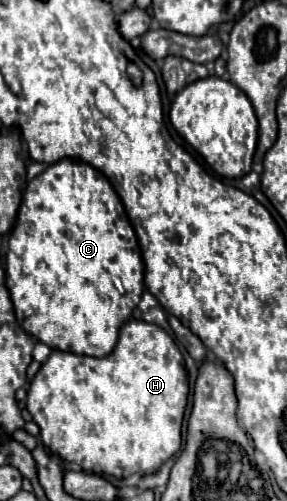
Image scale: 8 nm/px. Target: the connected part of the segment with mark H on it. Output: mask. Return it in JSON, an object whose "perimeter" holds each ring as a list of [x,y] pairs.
{"perimeter":[[[131,319],[127,321],[121,331],[119,331],[119,341],[115,345],[115,349],[107,355],[107,357],[87,357],[87,355],[75,355],[75,353],[65,353],[65,351],[51,351],[49,359],[41,365],[41,369],[37,371],[37,375],[31,379],[31,387],[27,391],[27,411],[33,415],[33,421],[39,425],[41,429],[41,441],[53,451],[57,453],[61,459],[77,463],[81,469],[91,471],[91,473],[105,473],[105,475],[113,475],[117,479],[121,479],[127,473],[147,473],[147,471],[157,471],[161,467],[161,463],[165,463],[171,455],[175,455],[181,447],[181,421],[183,421],[183,413],[187,407],[187,395],[189,395],[189,385],[187,385],[187,373],[183,367],[183,355],[181,351],[175,347],[175,341],[157,325],[153,323],[145,323],[141,319]]]}

